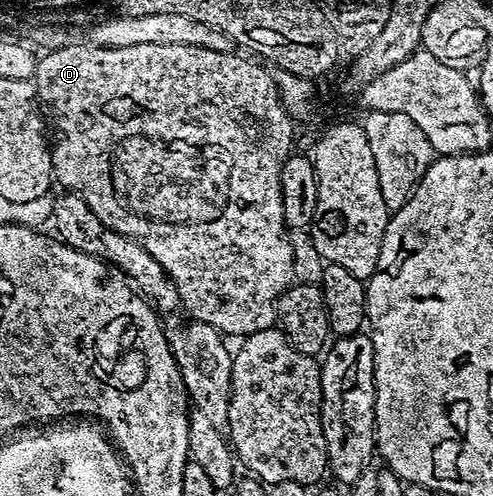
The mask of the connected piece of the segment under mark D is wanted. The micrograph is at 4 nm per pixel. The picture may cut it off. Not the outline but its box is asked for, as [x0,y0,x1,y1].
[33,42,295,338]

